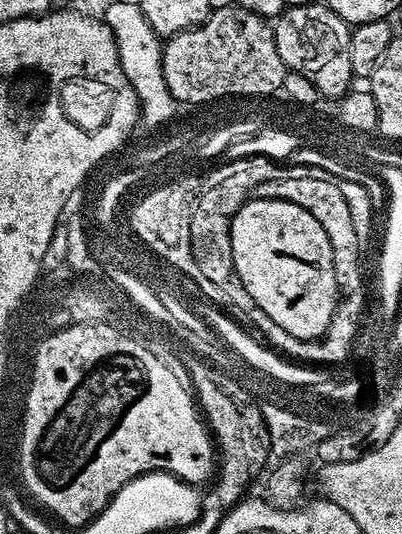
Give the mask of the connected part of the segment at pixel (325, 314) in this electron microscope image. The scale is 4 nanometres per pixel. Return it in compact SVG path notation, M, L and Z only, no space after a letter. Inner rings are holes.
M270 197L246 200L229 224L235 271L255 299L283 331L299 340L322 336L336 311L339 292L333 266L331 239L311 215L290 201Z

